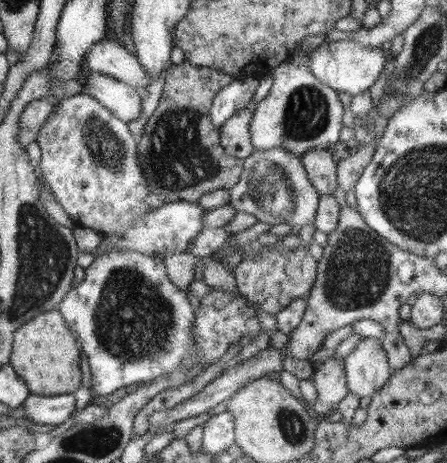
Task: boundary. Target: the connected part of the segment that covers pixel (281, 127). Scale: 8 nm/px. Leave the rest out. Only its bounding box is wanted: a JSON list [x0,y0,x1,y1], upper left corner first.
[249,62,344,158]

